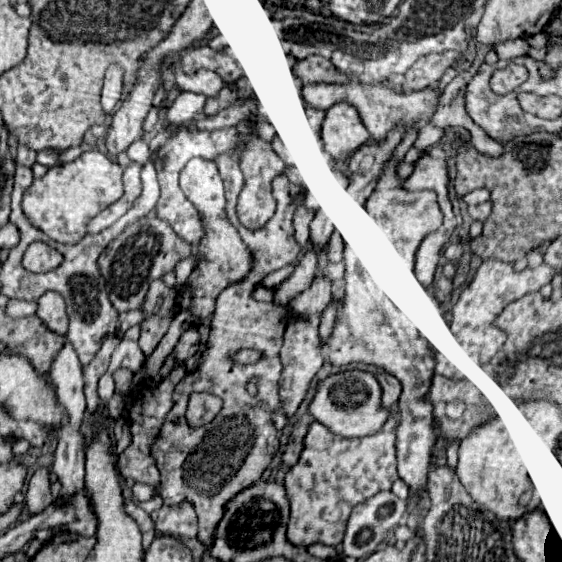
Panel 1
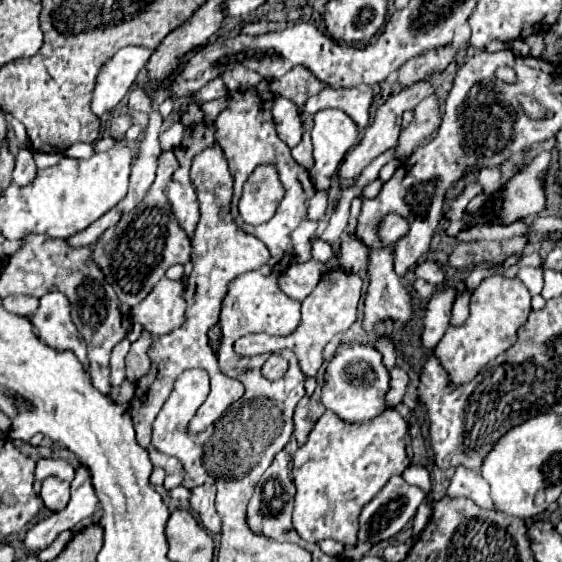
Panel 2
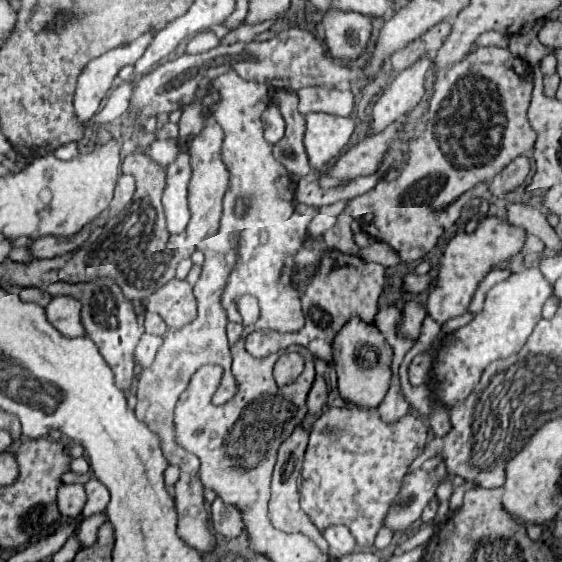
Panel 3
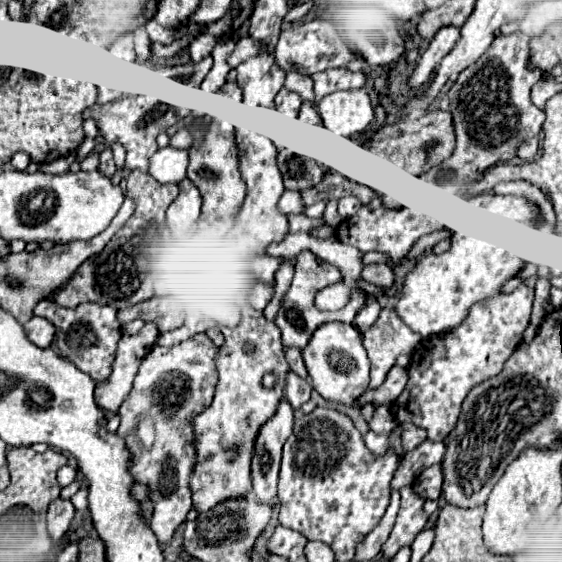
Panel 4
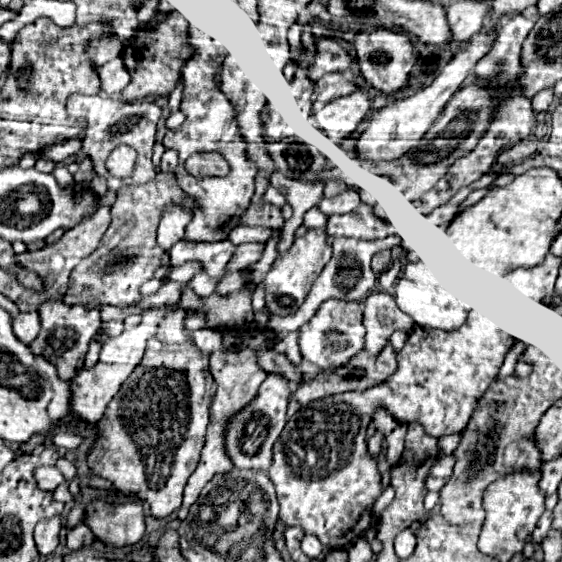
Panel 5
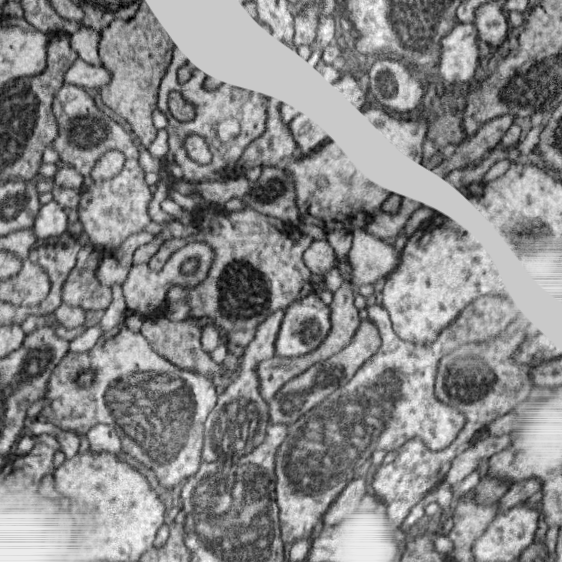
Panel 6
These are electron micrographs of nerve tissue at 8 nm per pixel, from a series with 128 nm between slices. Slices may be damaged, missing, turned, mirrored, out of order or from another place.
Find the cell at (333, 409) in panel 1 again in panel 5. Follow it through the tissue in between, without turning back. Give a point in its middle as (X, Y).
(332, 337)

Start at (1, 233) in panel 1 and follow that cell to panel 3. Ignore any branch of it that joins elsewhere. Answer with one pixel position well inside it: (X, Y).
(50, 198)

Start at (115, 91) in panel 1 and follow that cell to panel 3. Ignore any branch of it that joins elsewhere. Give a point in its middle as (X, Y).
(95, 82)

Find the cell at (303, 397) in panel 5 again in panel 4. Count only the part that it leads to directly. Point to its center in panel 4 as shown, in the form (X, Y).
(390, 391)

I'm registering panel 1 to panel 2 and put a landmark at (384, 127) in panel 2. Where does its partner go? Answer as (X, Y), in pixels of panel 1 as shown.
(396, 119)

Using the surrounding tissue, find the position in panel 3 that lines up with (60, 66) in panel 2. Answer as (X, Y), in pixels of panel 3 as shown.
(46, 69)

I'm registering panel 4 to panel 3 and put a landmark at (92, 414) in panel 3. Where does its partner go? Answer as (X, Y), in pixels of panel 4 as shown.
(74, 428)

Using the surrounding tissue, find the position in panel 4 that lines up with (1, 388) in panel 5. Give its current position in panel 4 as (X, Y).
(10, 389)

